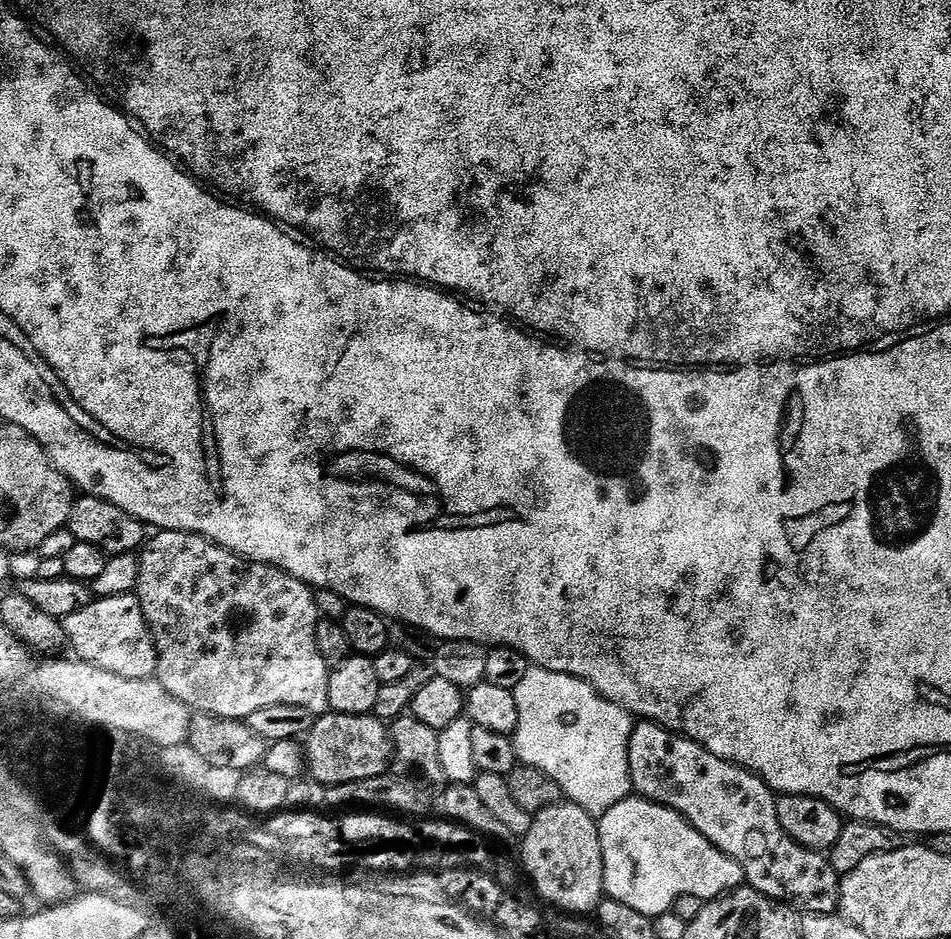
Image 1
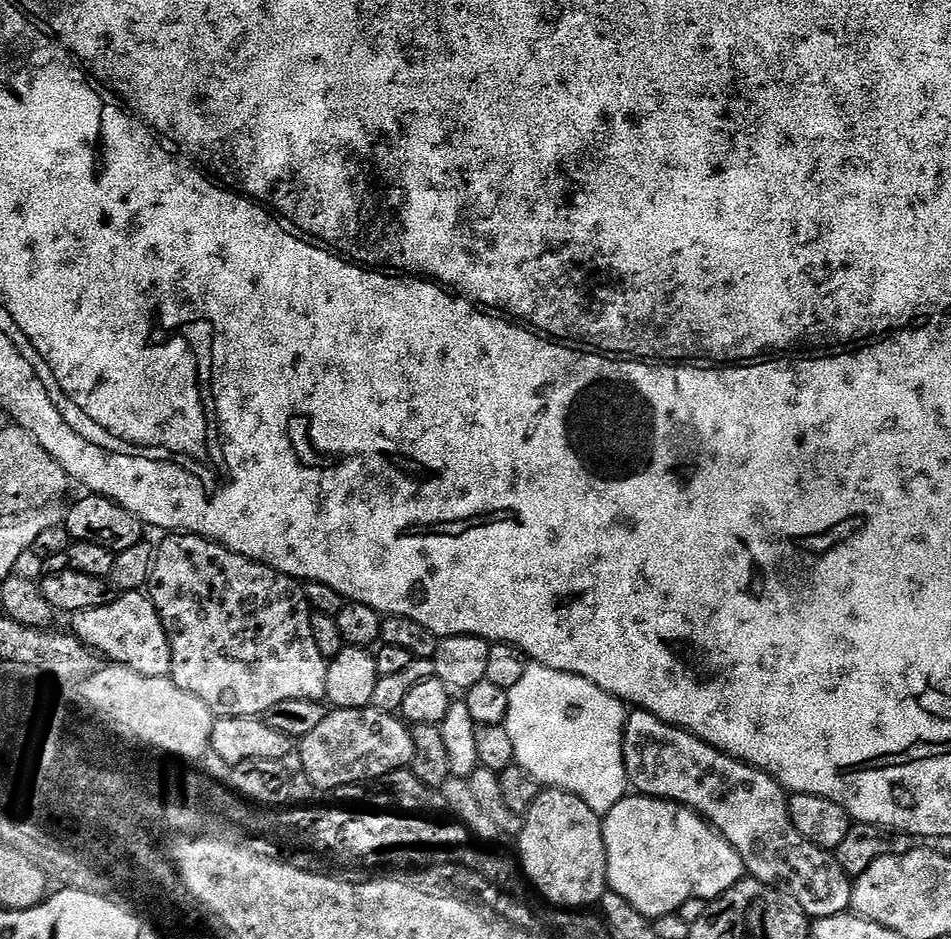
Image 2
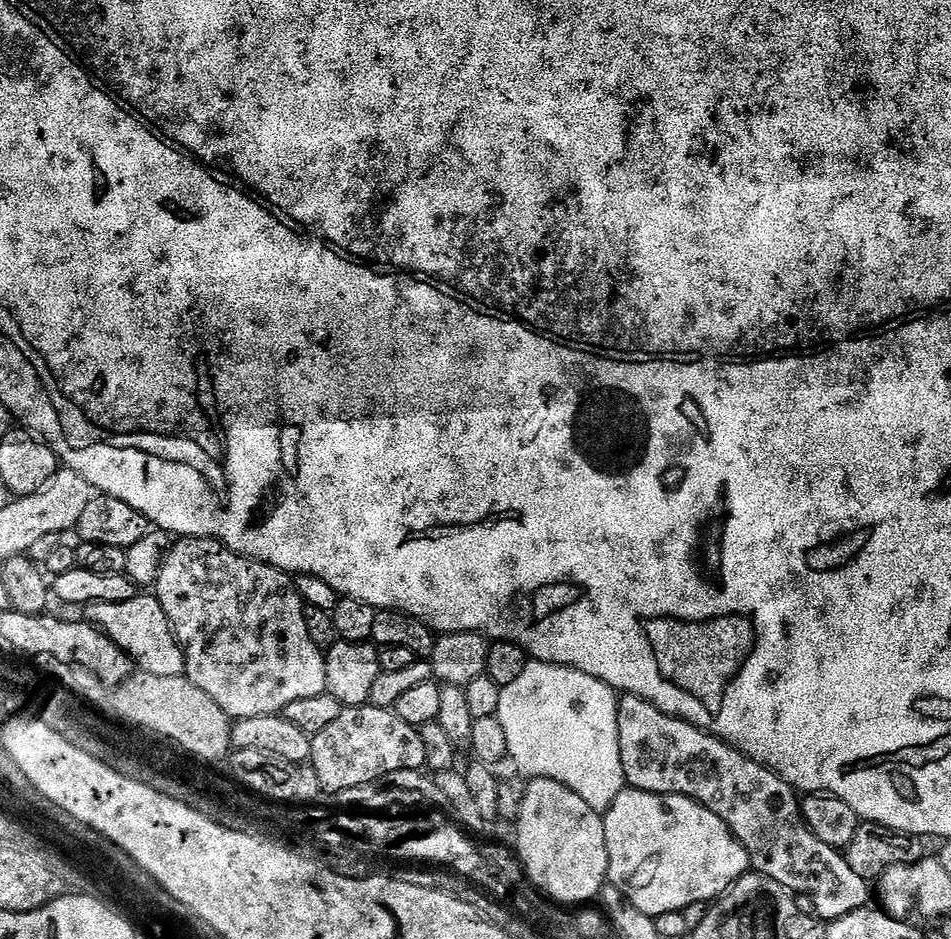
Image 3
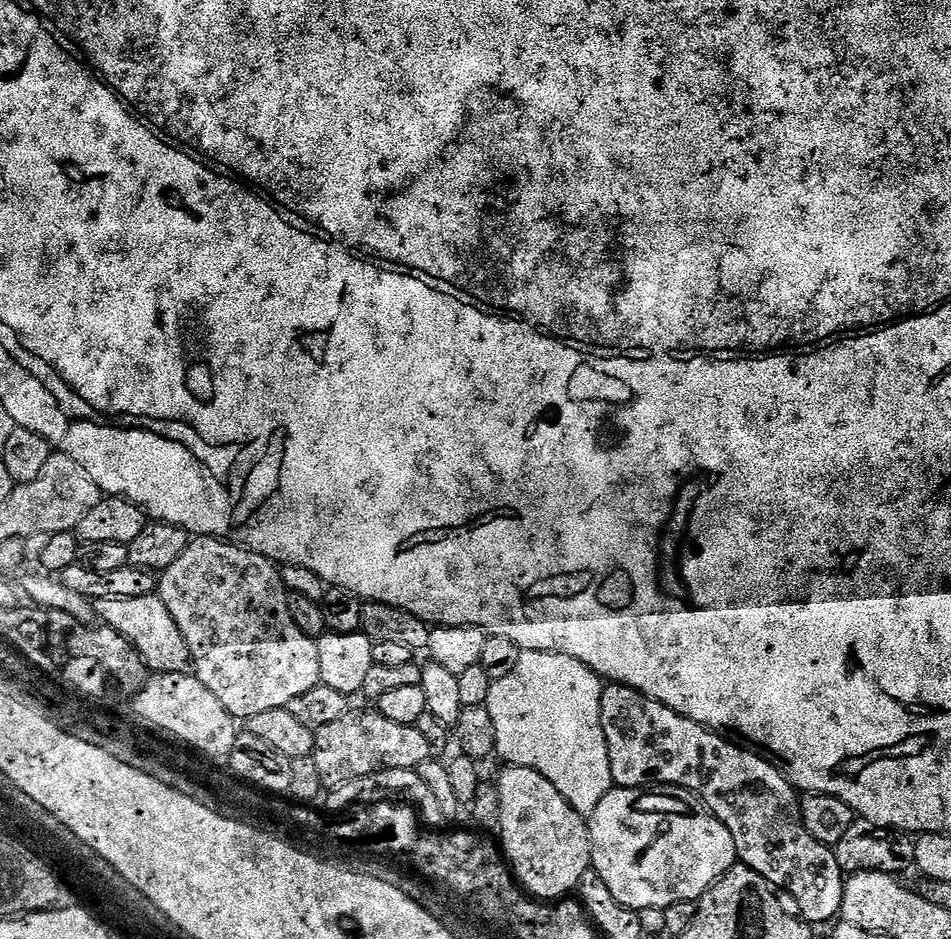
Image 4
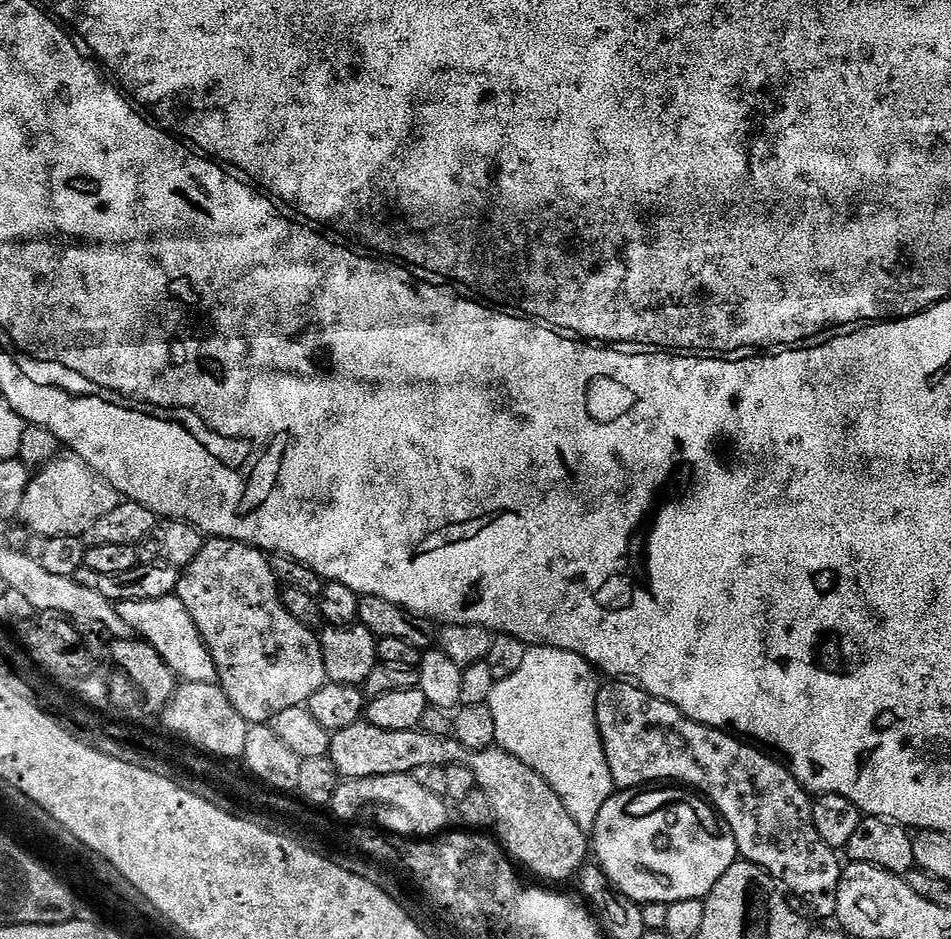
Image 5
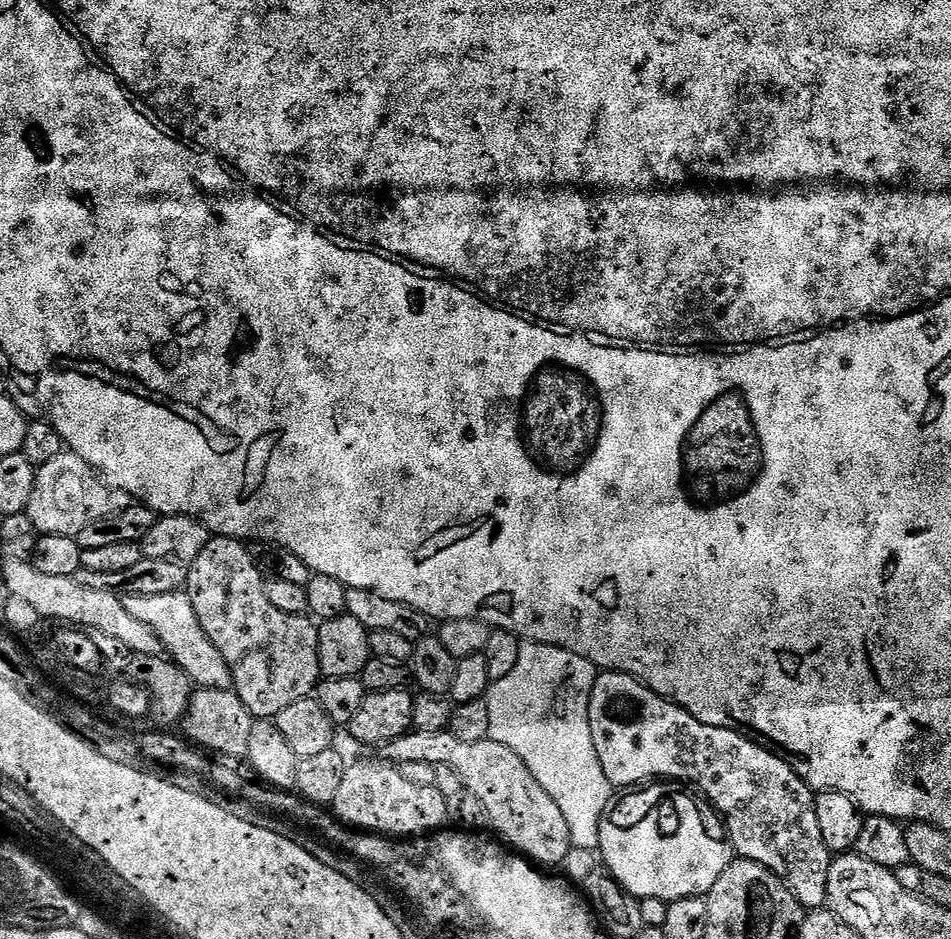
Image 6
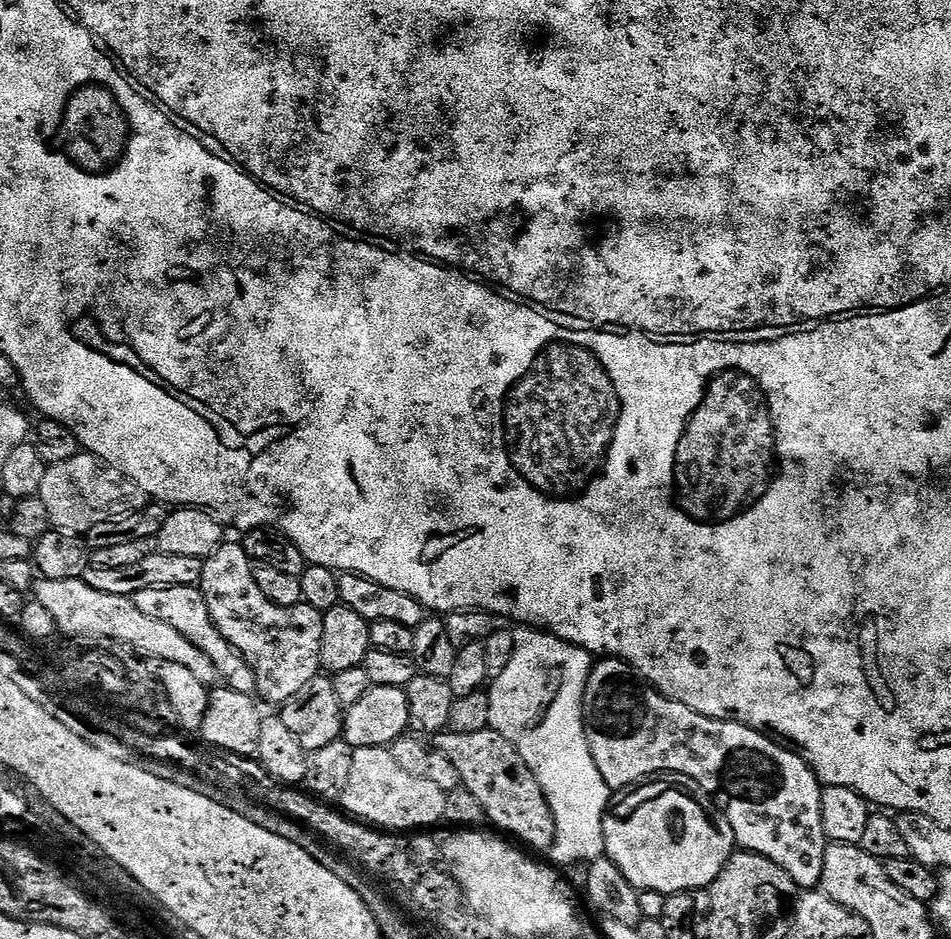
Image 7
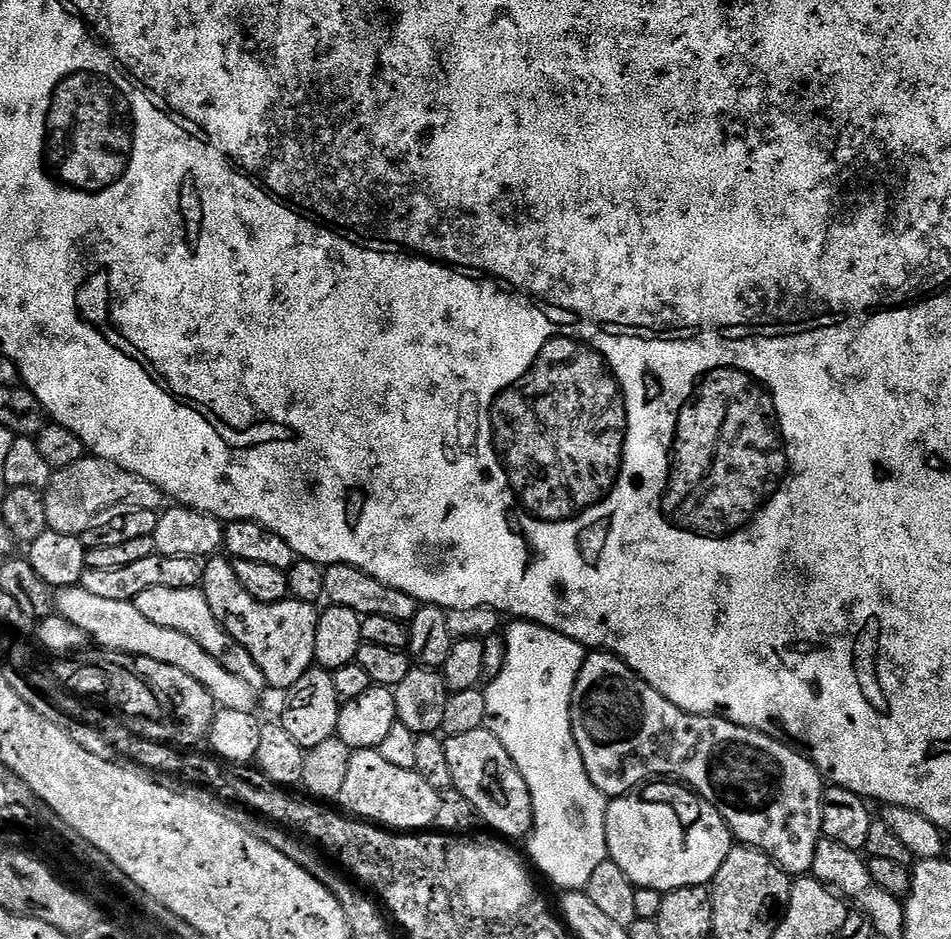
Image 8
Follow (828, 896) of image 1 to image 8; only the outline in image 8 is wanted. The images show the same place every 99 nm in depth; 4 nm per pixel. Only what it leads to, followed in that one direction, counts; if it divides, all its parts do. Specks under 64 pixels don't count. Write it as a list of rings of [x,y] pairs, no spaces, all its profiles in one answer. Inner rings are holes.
[[[595,650],[585,655],[574,686],[572,729],[586,774],[590,774],[590,782],[594,782],[606,798],[624,796],[653,778],[675,778],[716,807],[741,845],[765,852],[789,877],[800,878],[811,873],[814,854],[822,839],[820,827],[826,784],[816,765],[795,748],[789,748],[783,739],[743,728],[719,714],[699,716],[684,712],[674,706],[674,702],[662,698],[654,686],[630,672],[618,656]]]

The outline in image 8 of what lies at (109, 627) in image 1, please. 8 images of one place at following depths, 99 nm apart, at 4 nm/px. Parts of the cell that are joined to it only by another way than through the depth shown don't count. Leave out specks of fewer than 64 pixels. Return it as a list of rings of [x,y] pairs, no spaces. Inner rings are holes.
[[[150,586],[150,590],[142,590],[134,601],[137,610],[145,616],[150,622],[155,622],[158,626],[166,626],[169,630],[179,630],[181,634],[187,634],[188,637],[194,638],[210,658],[218,658],[230,674],[236,675],[246,681],[256,693],[260,694],[265,691],[266,685],[262,670],[258,670],[258,662],[246,654],[246,649],[238,646],[234,638],[214,618],[214,610],[210,610],[210,602],[206,602],[206,594],[203,587],[187,588],[186,590],[170,590],[167,586]]]

